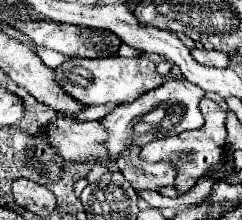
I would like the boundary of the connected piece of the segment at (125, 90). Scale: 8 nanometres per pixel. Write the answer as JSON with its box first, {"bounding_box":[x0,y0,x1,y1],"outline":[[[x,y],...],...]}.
{"bounding_box":[55,54,163,106],"outline":[[[141,54],[133,58],[109,56],[109,58],[71,58],[65,60],[59,68],[55,68],[55,80],[59,86],[71,94],[75,100],[91,106],[91,104],[125,104],[139,98],[143,92],[161,86],[163,76],[157,72],[157,64],[153,58]]]}

